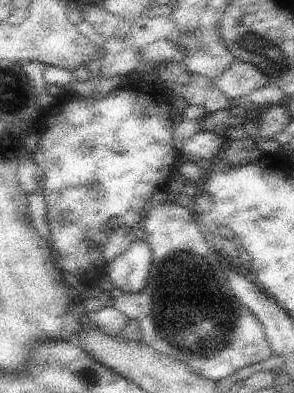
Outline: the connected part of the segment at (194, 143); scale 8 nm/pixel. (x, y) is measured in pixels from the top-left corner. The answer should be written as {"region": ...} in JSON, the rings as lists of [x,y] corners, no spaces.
{"region":[[[200,130],[184,142],[179,143],[179,146],[184,153],[194,158],[200,158],[198,160],[214,162],[216,155],[228,146],[228,140],[225,136],[218,136],[214,130]]]}

